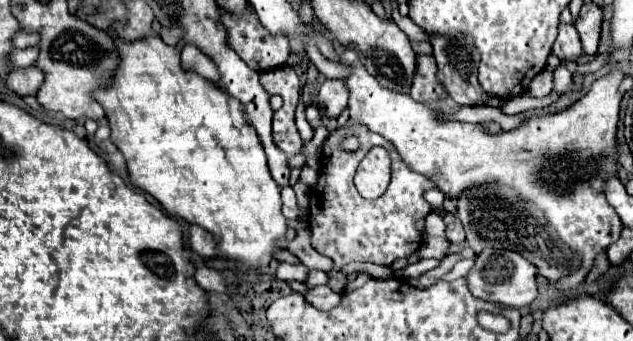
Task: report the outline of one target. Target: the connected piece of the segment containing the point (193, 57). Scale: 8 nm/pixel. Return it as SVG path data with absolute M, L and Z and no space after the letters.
M186 45L186 53L182 57L182 63L186 69L198 71L202 77L206 77L210 81L218 81L218 77L220 77L216 71L216 65L193 45Z

